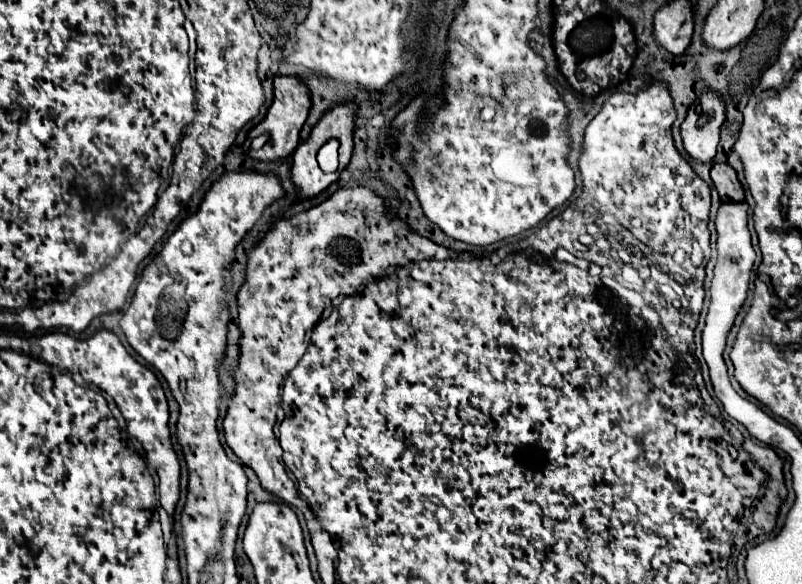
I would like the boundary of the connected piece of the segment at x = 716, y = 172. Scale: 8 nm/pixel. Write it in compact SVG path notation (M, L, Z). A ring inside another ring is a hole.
M715 163L713 169L711 169L711 179L713 179L715 189L717 189L723 203L727 203L727 201L733 201L733 203L745 201L743 185L739 183L737 173L735 173L733 167L729 167L725 163Z

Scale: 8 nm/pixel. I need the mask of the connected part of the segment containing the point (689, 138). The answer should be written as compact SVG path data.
M701 95L681 123L685 151L699 163L711 163L717 153L719 129L725 121L725 107L715 95Z

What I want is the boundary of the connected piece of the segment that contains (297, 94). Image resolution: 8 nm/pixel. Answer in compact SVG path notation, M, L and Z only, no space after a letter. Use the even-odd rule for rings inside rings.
M275 77L273 85L275 85L275 99L273 99L273 105L267 111L267 117L255 129L249 131L247 141L243 143L245 155L251 157L251 159L259 159L259 161L279 161L279 159L289 157L295 151L295 147L299 145L299 131L301 131L303 123L307 121L307 113L309 113L309 107L311 107L307 87L297 77ZM263 133L269 135L267 143L261 149L251 151L253 139L257 139Z

